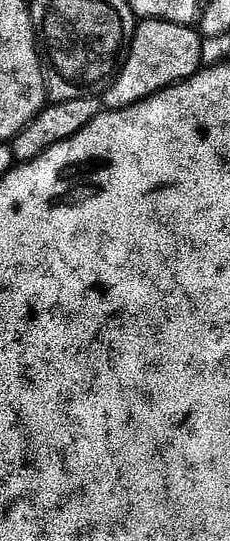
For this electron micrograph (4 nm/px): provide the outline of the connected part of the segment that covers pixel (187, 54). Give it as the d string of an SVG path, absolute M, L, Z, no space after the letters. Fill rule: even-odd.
M156 18L140 21L138 25L135 35L132 38L130 35L125 57L113 81L106 87L108 90L101 94L102 105L107 110L123 110L126 106L132 106L134 102L141 102L159 90L164 90L166 86L184 82L186 78L198 74L201 69L199 61L203 58L205 46L192 37L192 27L162 22ZM126 54L127 59L125 59Z

